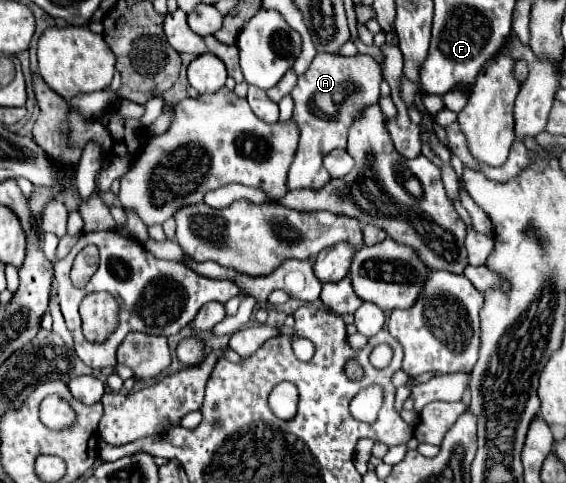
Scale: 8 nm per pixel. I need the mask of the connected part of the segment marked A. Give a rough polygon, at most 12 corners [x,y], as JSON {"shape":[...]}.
{"shape":[[317,53],[291,91],[289,189],[329,183],[357,111],[379,101],[371,55]]}

